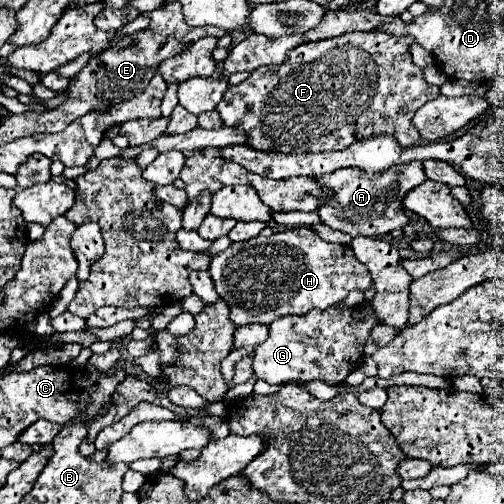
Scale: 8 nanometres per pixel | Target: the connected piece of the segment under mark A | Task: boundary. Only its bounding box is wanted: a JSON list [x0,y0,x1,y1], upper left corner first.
[316,160,426,236]

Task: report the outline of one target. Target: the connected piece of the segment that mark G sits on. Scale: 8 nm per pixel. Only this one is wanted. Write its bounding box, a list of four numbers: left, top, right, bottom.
[252,306,376,384]

